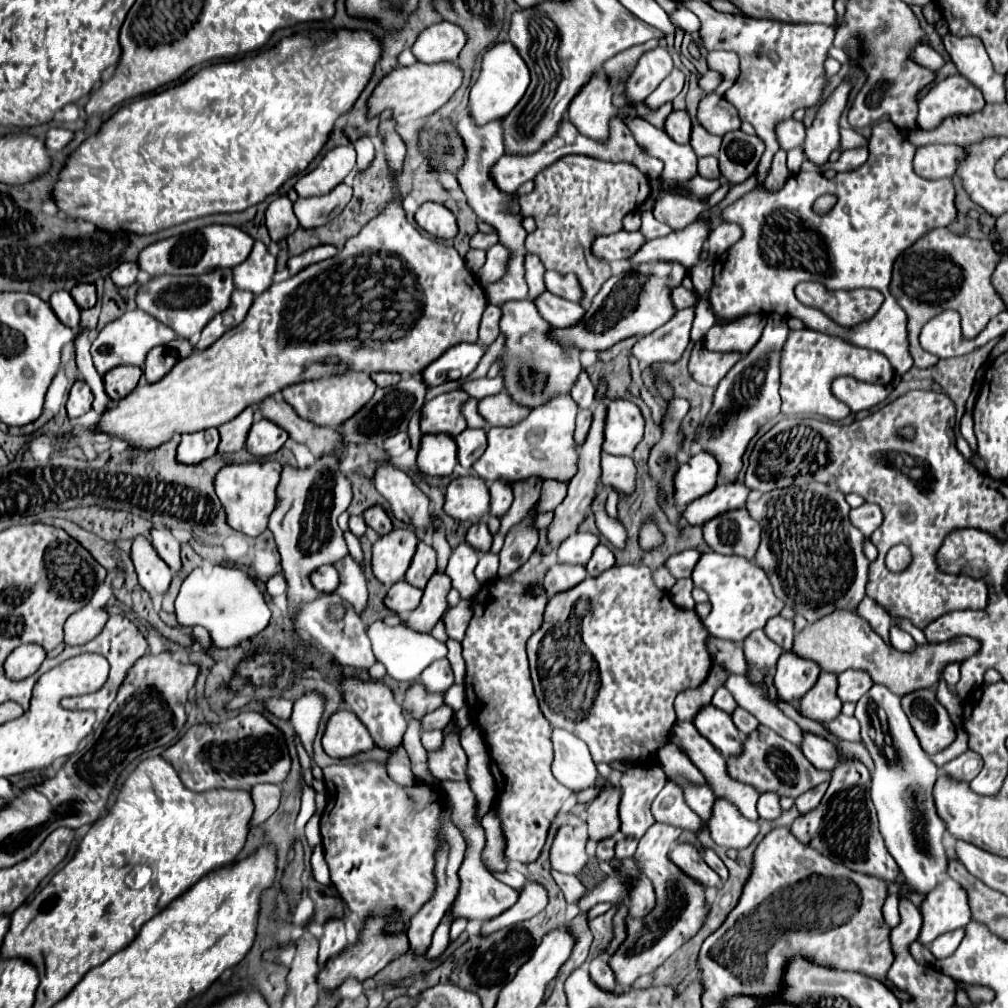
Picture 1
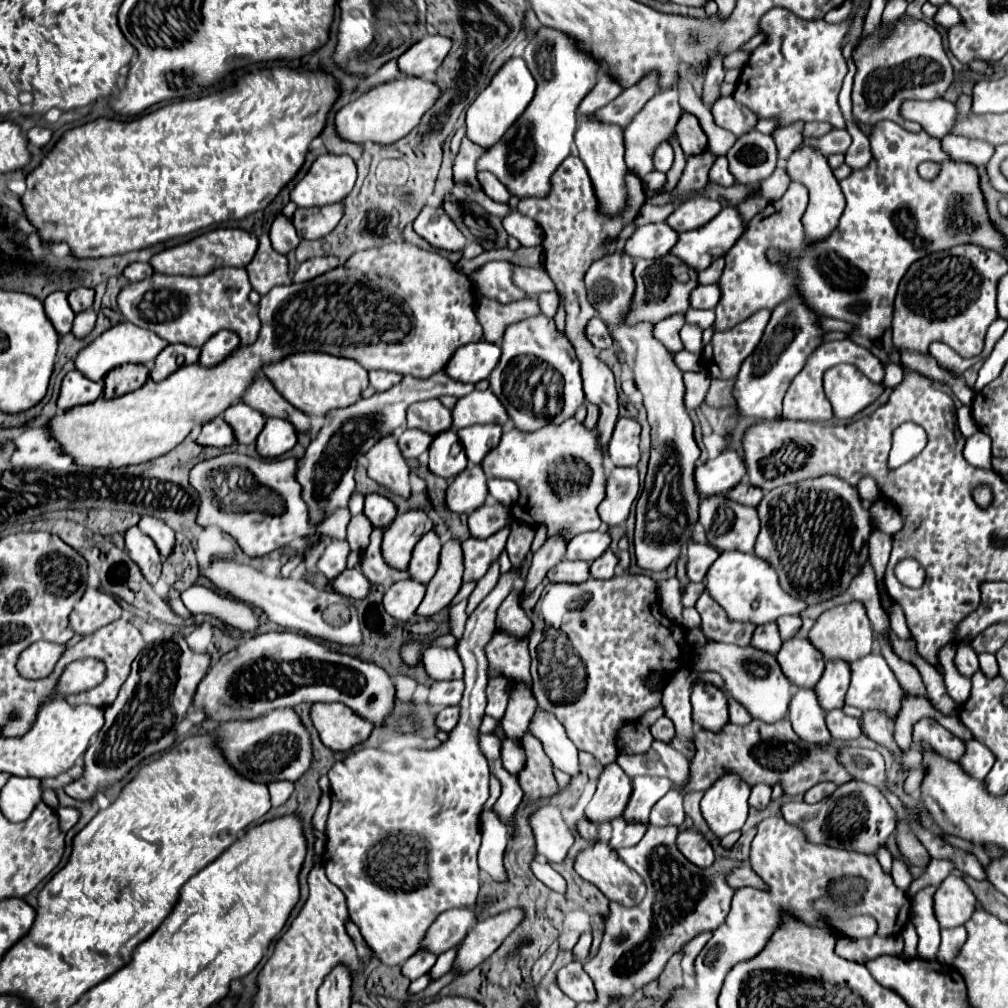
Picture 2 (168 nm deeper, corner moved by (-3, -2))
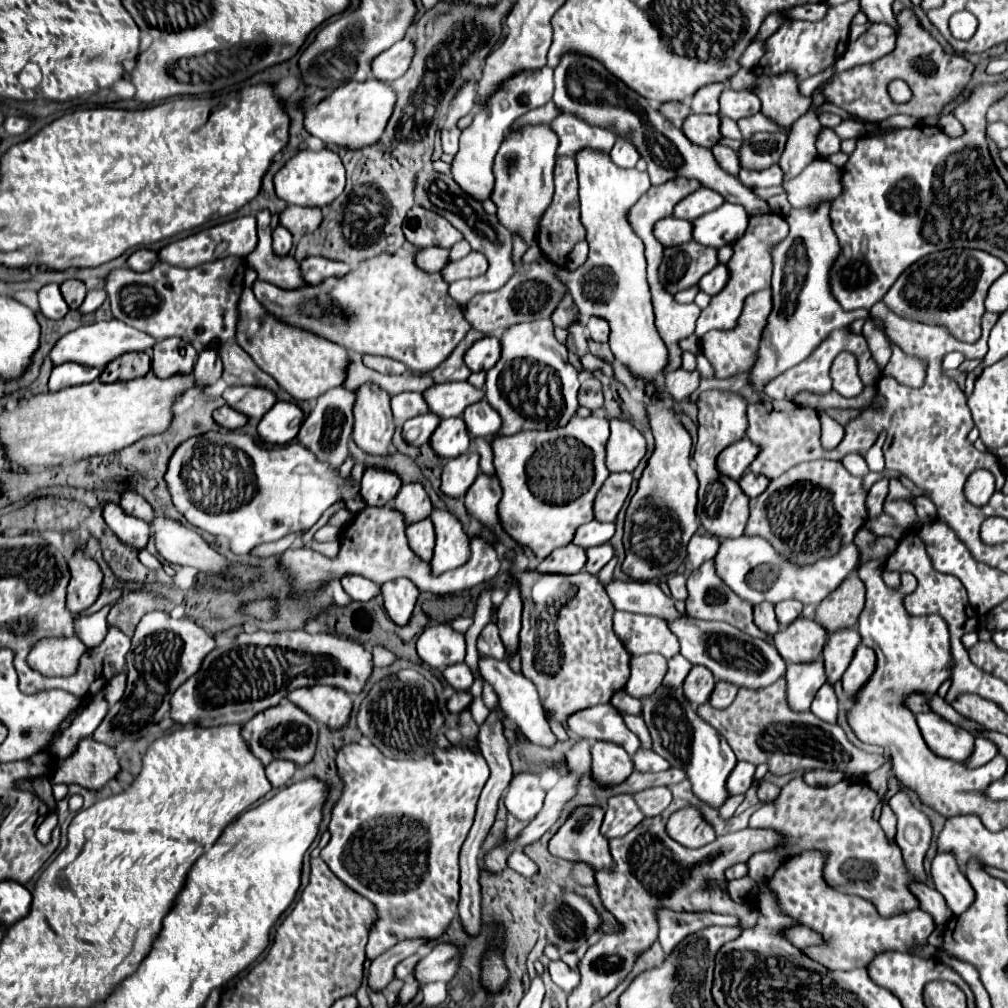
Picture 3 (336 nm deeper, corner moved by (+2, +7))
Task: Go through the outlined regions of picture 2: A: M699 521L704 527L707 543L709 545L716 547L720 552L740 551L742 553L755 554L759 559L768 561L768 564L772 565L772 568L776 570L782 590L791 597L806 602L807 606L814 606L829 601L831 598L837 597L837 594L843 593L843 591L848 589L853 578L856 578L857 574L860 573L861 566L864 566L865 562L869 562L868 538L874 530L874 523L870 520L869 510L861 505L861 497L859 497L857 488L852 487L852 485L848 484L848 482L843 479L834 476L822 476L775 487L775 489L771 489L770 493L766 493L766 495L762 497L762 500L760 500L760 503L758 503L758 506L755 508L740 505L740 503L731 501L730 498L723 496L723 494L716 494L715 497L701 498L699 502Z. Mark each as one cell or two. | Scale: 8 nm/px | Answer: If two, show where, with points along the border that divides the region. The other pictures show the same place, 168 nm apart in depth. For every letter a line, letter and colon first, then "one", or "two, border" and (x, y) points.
A: two, border (755, 508), (760, 527), (754, 543), (754, 553)

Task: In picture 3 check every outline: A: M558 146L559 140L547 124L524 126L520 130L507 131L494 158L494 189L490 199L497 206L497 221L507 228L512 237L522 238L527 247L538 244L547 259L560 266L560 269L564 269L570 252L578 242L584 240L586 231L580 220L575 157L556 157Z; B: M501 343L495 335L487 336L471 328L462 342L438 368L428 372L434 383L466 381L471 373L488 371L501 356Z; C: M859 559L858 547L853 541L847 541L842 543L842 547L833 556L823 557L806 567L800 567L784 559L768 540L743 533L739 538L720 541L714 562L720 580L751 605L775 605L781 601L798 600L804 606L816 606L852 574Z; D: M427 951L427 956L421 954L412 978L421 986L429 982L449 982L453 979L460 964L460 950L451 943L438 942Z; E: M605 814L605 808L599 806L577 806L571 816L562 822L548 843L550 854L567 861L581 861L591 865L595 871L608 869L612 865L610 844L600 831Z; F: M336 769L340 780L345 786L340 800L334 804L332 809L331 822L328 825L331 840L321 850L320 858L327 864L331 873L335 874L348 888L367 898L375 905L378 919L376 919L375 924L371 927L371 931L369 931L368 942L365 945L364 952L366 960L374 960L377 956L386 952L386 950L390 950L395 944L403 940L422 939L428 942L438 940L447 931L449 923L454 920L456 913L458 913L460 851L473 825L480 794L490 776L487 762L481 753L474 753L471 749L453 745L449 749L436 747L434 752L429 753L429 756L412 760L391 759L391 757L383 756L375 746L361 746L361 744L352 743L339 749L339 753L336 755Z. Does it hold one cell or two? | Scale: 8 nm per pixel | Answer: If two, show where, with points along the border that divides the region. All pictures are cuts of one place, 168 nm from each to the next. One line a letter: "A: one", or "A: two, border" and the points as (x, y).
A: two, border (556, 157), (553, 167), (553, 194), (550, 204), (539, 221), (538, 243)
B: two, border (486, 335), (478, 339), (464, 353), (464, 363), (471, 372)
C: one
D: one
E: one
F: one

